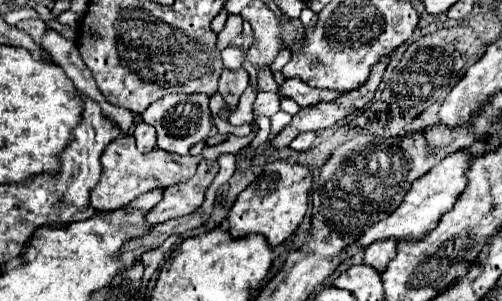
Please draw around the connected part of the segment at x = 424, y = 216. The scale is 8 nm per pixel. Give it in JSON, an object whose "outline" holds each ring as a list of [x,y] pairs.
{"outline":[[[454,152],[452,156],[446,156],[440,164],[436,164],[428,174],[424,174],[420,180],[416,180],[410,188],[410,192],[404,196],[404,202],[386,218],[376,222],[374,226],[370,226],[368,230],[364,230],[364,234],[360,236],[360,240],[356,244],[350,244],[346,248],[354,250],[366,250],[366,246],[378,242],[378,240],[388,240],[394,238],[396,242],[400,240],[420,240],[420,236],[426,236],[428,232],[432,232],[432,228],[436,228],[440,216],[444,212],[448,212],[448,208],[454,208],[460,192],[466,188],[468,178],[466,178],[466,168],[472,166],[472,160],[468,160],[468,152]]]}

